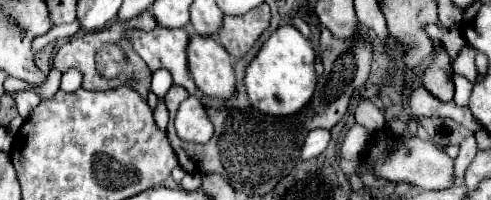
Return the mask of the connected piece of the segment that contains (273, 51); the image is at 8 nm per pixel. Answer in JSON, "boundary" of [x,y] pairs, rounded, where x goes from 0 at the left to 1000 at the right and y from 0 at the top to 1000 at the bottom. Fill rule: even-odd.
{"boundary":[[[591,115],[570,125],[530,235],[521,285],[501,325],[497,355],[497,435],[509,515],[554,580],[582,585],[607,565],[631,500],[644,445],[644,365],[640,365],[644,265],[635,215],[615,185],[607,145]]]}

